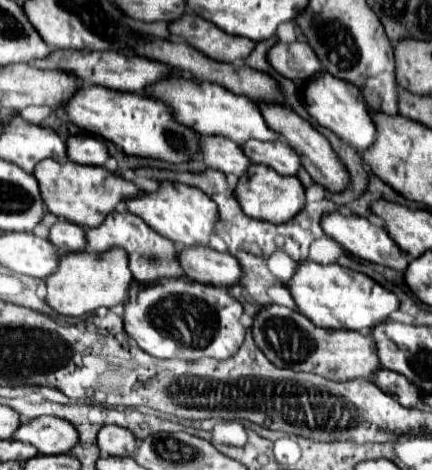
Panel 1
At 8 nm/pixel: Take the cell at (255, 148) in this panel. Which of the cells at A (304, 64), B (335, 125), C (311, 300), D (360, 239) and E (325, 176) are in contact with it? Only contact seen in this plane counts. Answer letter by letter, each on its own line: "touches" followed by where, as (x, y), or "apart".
A: apart
B: apart
C: apart
D: apart
E: touches (293, 149)

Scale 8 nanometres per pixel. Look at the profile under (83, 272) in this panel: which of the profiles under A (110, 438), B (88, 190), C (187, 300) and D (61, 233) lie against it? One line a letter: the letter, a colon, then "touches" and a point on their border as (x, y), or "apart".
A: apart
B: apart
C: touches (128, 295)
D: touches (72, 252)

